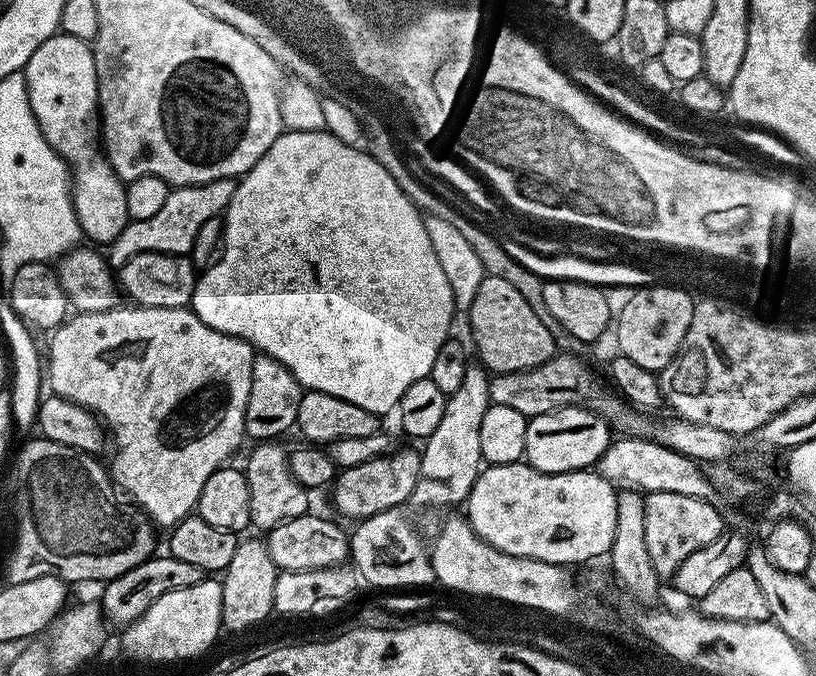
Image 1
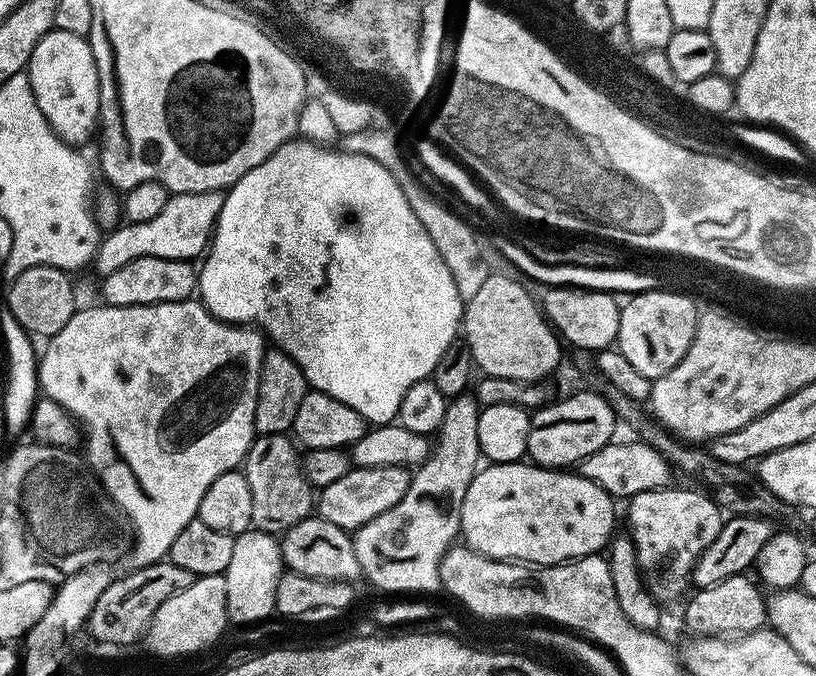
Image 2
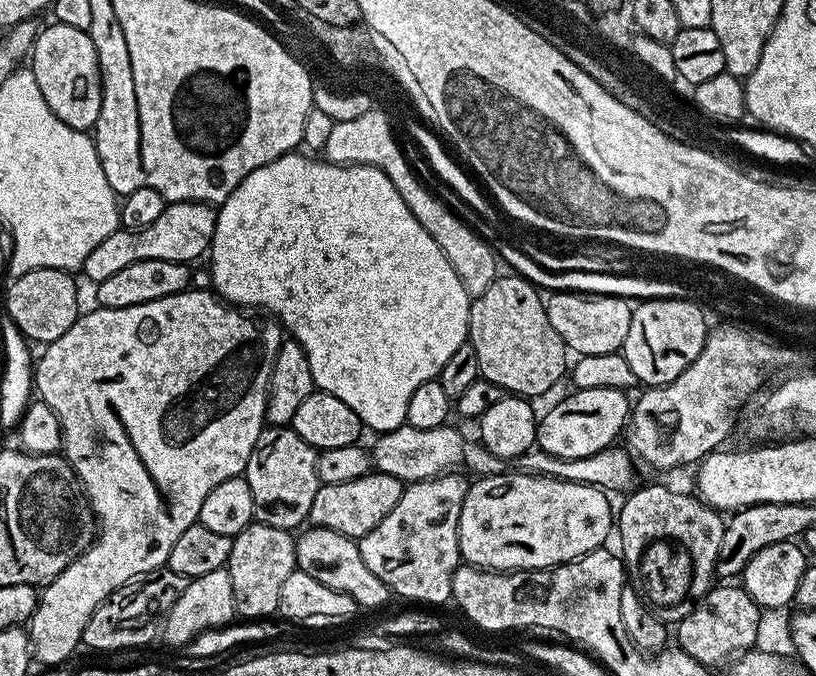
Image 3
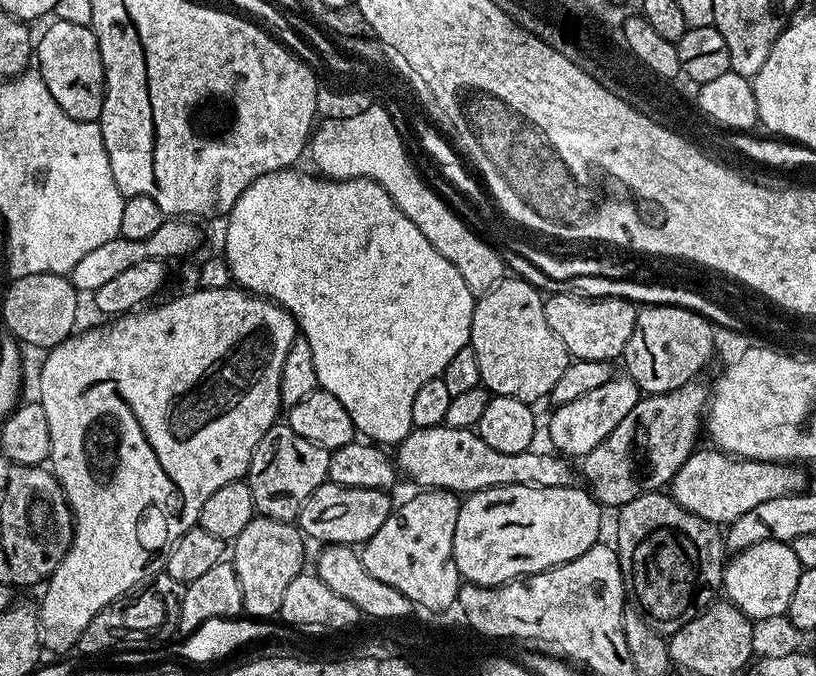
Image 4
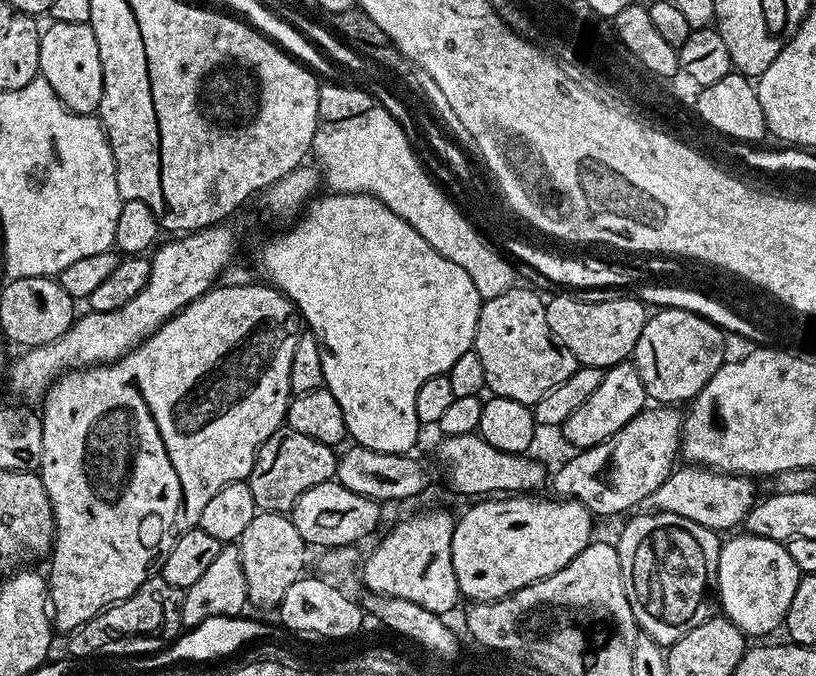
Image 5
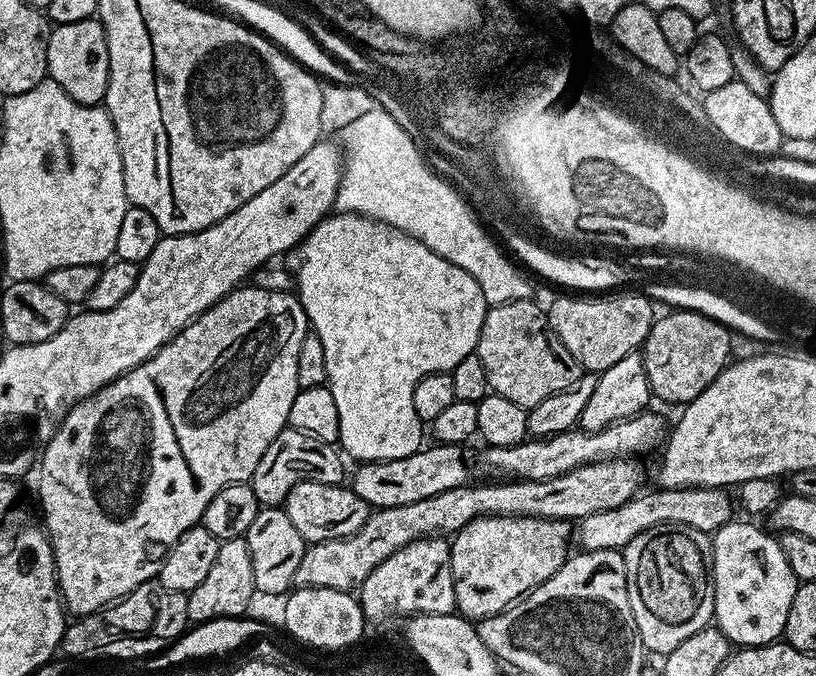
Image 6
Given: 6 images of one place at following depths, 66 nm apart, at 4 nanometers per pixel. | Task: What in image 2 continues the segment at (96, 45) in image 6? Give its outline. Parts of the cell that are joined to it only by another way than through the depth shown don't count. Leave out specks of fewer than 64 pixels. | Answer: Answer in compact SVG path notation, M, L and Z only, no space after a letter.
M66 30L48 32L34 46L26 69L38 110L50 122L58 135L73 146L84 146L88 139L95 137L100 122L100 79L98 66L94 62L92 47L85 37L66 34Z

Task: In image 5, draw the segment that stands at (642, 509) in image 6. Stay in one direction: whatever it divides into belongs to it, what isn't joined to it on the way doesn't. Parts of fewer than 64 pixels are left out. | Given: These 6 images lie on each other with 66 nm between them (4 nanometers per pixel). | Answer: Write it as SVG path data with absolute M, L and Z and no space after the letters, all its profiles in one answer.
M683 466L677 467L673 470L670 475L664 479L658 490L654 490L652 494L648 497L646 504L649 509L653 512L669 512L670 514L682 514L682 518L690 518L690 522L698 522L698 526L706 526L711 528L713 532L717 534L727 533L729 530L727 528L732 528L737 524L737 526L743 525L744 520L748 517L748 512L751 510L752 505L756 503L758 499L758 493L756 493L756 488L754 485L753 477L751 476L738 476L735 472L717 472L715 468L706 468L703 466L684 466L688 468L683 468Z

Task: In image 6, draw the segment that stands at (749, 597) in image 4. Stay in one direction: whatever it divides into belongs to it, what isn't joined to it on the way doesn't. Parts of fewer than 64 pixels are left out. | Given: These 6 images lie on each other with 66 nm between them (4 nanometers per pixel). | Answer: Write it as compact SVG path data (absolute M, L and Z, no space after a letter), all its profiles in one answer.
M752 522L736 523L724 524L712 536L714 624L733 646L774 644L784 635L786 614L790 614L798 581L775 535L767 536Z

